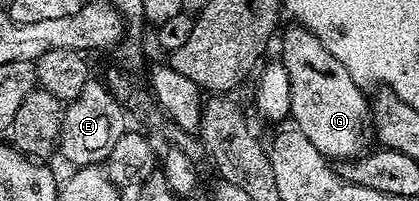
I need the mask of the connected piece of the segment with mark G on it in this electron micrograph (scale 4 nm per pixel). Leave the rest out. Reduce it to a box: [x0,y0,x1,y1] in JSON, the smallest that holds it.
[280,25,372,161]

